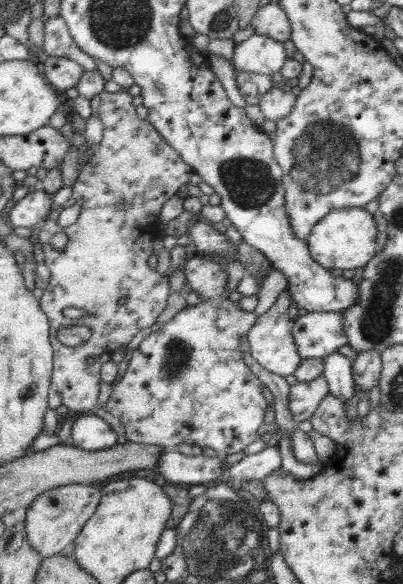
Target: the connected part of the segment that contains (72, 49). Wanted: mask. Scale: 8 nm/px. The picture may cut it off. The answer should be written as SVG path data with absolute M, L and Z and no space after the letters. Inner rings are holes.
M56 16L44 18L43 51L47 56L69 58L81 64L85 71L95 70L95 59L81 50L71 38L65 19Z

